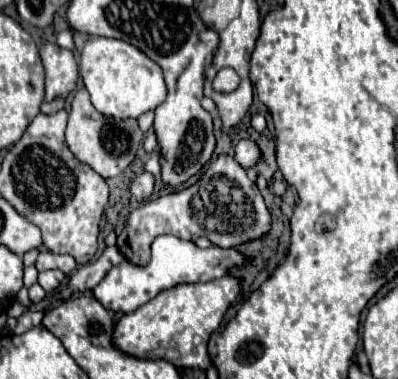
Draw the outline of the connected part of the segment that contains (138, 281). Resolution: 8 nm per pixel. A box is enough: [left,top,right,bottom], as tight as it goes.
[93,236,249,314]

